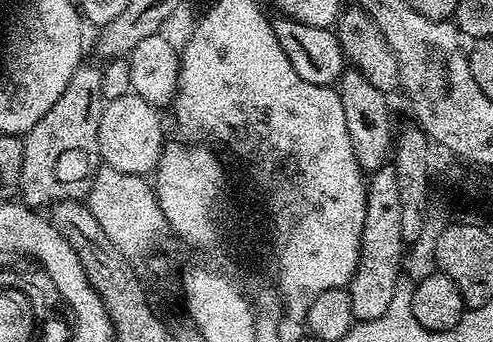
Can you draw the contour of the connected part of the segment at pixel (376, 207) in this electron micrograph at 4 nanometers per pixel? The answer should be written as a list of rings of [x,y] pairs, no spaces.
[[[385,164],[367,179],[366,220],[362,224],[360,255],[356,271],[348,281],[348,303],[356,322],[378,320],[394,296],[394,288],[402,276],[400,261],[404,258],[406,243],[402,236],[402,203],[398,197],[398,180],[391,164]]]

